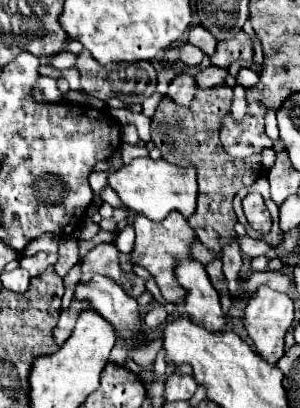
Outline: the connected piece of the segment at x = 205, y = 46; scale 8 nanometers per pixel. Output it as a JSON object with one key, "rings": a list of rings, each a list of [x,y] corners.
{"rings":[[[193,26],[189,30],[189,36],[187,36],[187,42],[201,48],[205,54],[213,54],[215,52],[215,46],[217,46],[217,40],[213,34],[209,34],[207,30],[203,30],[201,26]]]}

